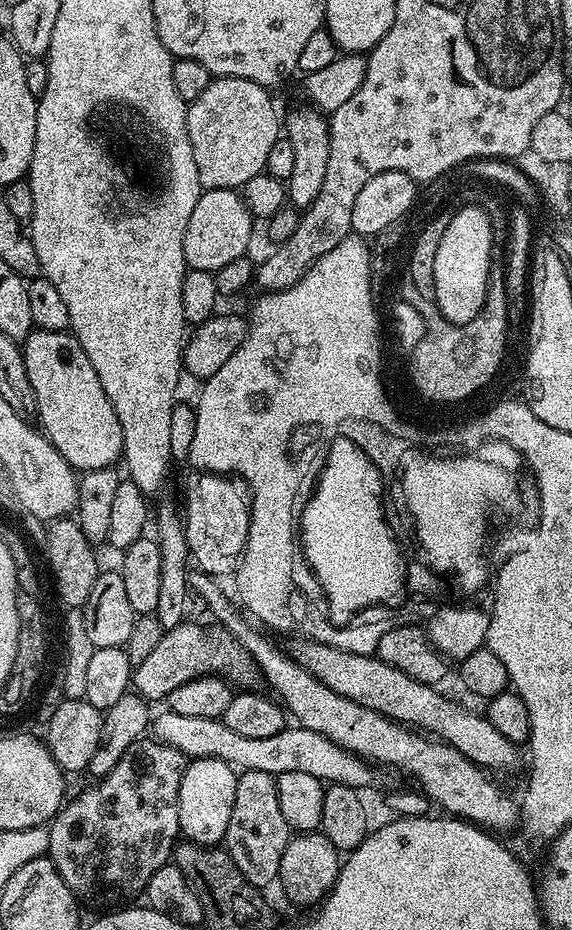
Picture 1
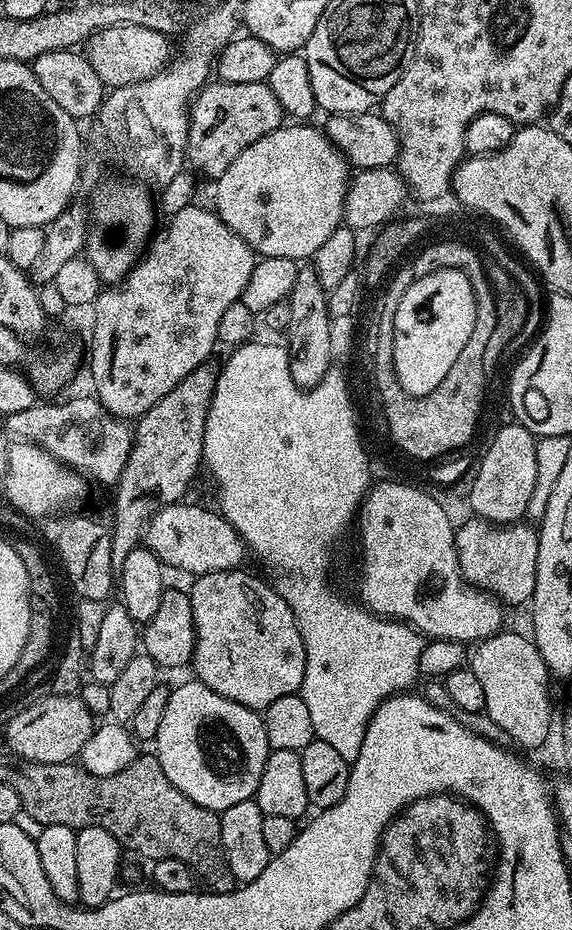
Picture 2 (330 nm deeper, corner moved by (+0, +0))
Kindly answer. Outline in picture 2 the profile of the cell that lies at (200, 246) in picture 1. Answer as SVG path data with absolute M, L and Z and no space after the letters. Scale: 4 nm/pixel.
M288 122L279 128L275 128L270 134L258 138L258 142L246 146L246 150L242 150L242 154L238 154L238 158L234 158L234 162L230 162L230 166L226 166L223 174L215 177L216 204L214 203L214 211L216 215L220 217L220 221L226 227L234 230L234 234L238 234L238 238L242 238L249 244L257 257L273 256L274 258L290 258L297 262L307 261L304 259L307 256L308 259L315 257L316 251L322 246L322 242L326 242L326 238L330 238L330 234L334 234L334 230L341 227L344 218L344 199L350 183L350 165L327 135L321 129L319 132L318 129L311 128L310 125L311 123L308 122Z

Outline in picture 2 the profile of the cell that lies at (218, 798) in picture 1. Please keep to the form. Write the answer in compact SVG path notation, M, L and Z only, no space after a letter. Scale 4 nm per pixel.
M189 678L169 691L162 722L154 739L154 755L162 770L166 770L166 778L186 798L198 802L198 806L206 806L212 812L225 812L234 802L251 800L256 795L256 787L262 778L262 770L266 766L266 758L270 751L266 738L264 717L257 709L247 708L230 698L222 698L210 686L200 680Z

